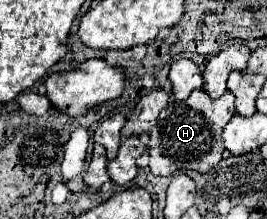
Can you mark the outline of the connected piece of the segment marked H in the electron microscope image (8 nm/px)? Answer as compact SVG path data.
M204 90L192 92L186 100L176 102L170 100L168 106L160 112L148 140L148 154L150 154L150 172L154 176L172 176L184 170L196 170L206 174L222 160L222 128L230 122L236 114L234 110L234 96L228 90L218 100L212 100Z

